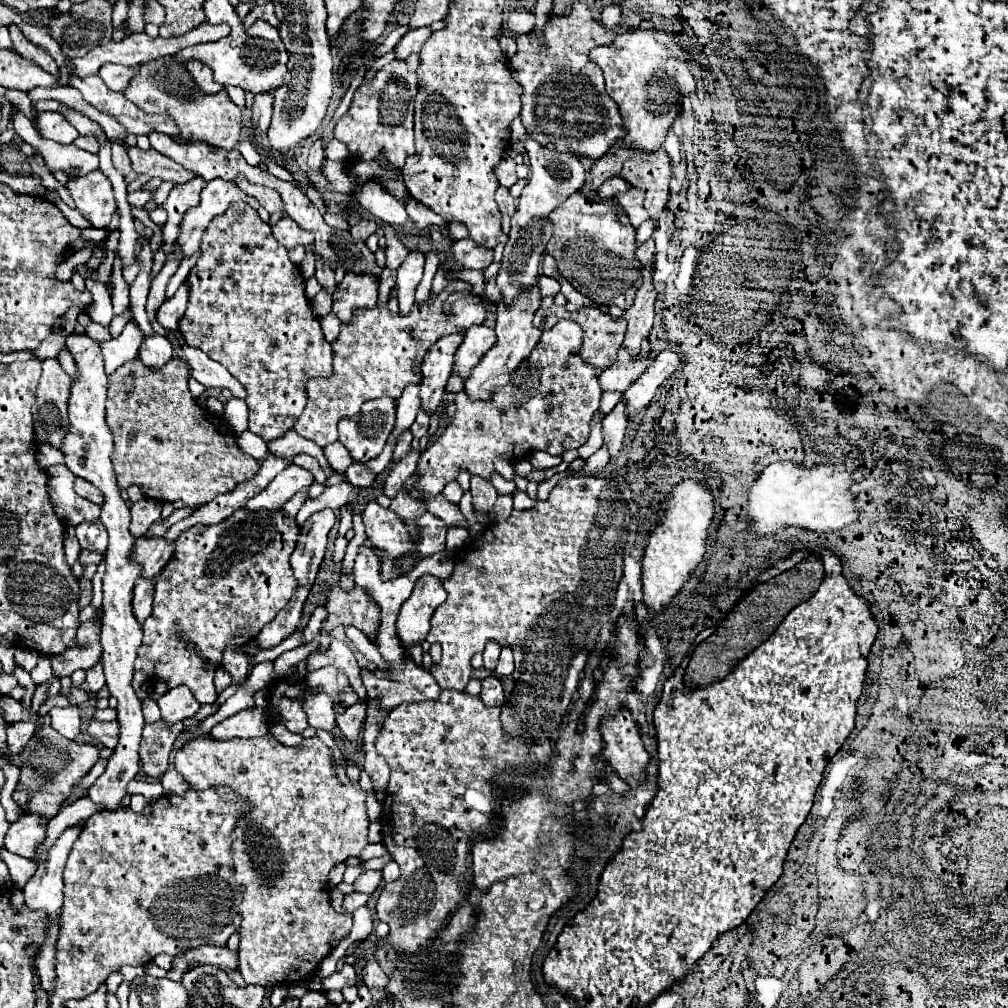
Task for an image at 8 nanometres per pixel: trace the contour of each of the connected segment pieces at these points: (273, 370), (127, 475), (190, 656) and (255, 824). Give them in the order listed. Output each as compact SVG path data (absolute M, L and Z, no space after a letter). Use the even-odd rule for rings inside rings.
M234 202L222 216L216 216L202 236L202 256L186 282L190 284L190 304L180 320L180 332L188 346L220 362L246 388L250 410L250 432L272 442L294 428L306 406L306 382L332 374L332 346L324 340L318 318L312 314L304 292L300 268L290 262L288 250L272 236L272 228L260 220L246 202Z
M174 356L162 368L146 368L142 360L134 358L108 376L106 424L114 438L114 450L110 458L120 490L134 484L142 488L146 498L158 502L182 500L186 508L196 508L198 504L206 504L258 474L258 462L238 448L236 436L224 430L222 420L194 402L188 390L188 378L190 368L178 356Z
M240 508L218 524L196 524L184 530L176 540L176 552L166 564L162 574L154 580L154 610L152 616L142 624L144 640L138 648L136 670L148 672L150 678L166 682L168 690L186 685L200 704L214 704L218 694L214 688L214 670L222 662L222 650L228 644L248 644L262 626L270 624L274 616L288 604L294 594L296 580L290 568L290 552L298 538L298 524L282 508L278 510L246 510ZM184 630L196 642L196 650L184 646L178 640L178 632Z
M266 734L262 738L232 738L232 740L224 740L224 742L212 740L210 736L198 736L198 738L192 738L190 742L186 742L176 752L174 766L186 778L186 782L190 782L190 786L194 790L206 790L210 786L222 786L222 784L226 784L226 786L234 788L240 796L248 796L250 800L254 800L254 812L250 812L250 816L244 816L238 822L238 828L234 830L236 832L236 840L234 840L234 848L232 848L234 870L236 870L236 876L238 876L238 880L240 880L240 884L244 888L242 924L238 928L240 936L242 936L242 940L240 940L240 966L238 966L238 970L240 970L244 982L246 984L260 984L260 986L268 986L268 984L286 984L286 986L290 986L290 984L306 982L308 978L312 978L318 972L320 962L334 950L334 940L340 942L352 930L352 916L338 914L330 906L330 898L328 898L328 872L336 864L346 862L350 856L352 858L360 858L362 850L368 846L368 826L370 826L370 820L368 820L368 814L366 814L366 792L360 788L358 782L346 782L346 784L342 784L334 776L330 748L318 736L306 738L298 746L292 746L292 748L280 744L270 734Z

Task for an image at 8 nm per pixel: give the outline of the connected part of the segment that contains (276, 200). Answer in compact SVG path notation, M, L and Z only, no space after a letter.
M236 176L234 182L236 182L236 186L238 186L244 194L254 196L254 198L260 202L260 206L264 206L270 214L272 214L272 212L278 212L278 210L284 210L284 204L282 204L280 194L278 194L276 190L266 188L266 186L260 186L260 184L250 184L244 176Z

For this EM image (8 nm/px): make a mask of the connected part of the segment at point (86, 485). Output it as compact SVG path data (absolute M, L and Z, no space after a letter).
M76 478L74 488L76 488L76 494L78 494L78 496L82 496L82 498L86 498L86 500L98 504L98 506L104 504L104 496L102 496L102 492L98 492L98 488L94 488L94 484Z

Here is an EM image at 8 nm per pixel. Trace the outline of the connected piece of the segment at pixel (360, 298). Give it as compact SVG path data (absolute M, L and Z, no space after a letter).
M348 272L334 292L332 312L342 320L350 320L354 308L372 308L378 300L378 276L372 272Z

